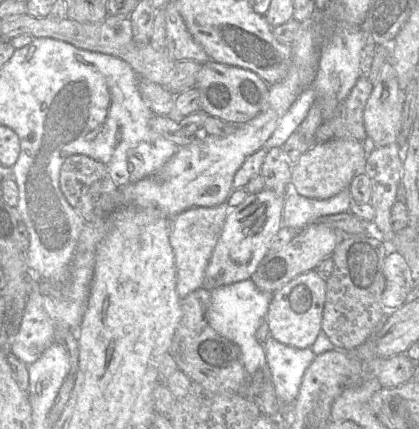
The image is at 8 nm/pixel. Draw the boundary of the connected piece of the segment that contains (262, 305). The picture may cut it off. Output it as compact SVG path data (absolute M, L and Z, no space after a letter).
M251 279L221 286L210 291L211 303L206 313L206 318L216 332L236 343L242 353L243 365L250 375L267 365L264 346L256 339L256 332L266 319L271 303L271 294L257 289Z

